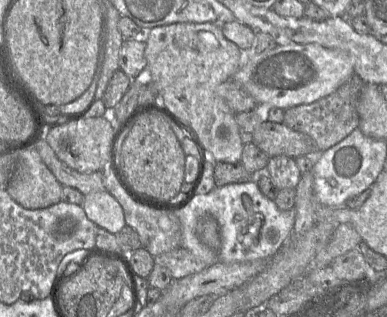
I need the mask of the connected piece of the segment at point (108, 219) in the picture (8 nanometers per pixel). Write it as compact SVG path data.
M106 190L85 195L82 207L90 221L112 234L126 226L122 206Z

